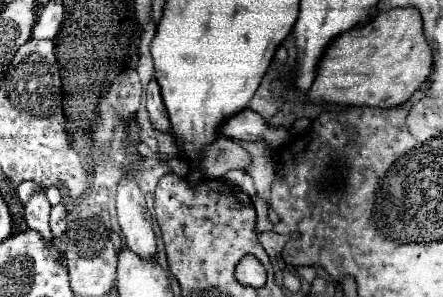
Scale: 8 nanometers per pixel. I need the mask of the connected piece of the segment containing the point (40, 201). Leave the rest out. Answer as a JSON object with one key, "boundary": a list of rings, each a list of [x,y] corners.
{"boundary":[[[41,187],[41,191],[35,193],[25,205],[25,223],[29,229],[37,231],[41,237],[47,237],[47,241],[53,239],[49,229],[49,211],[51,211],[51,205],[47,203],[45,189]]]}

